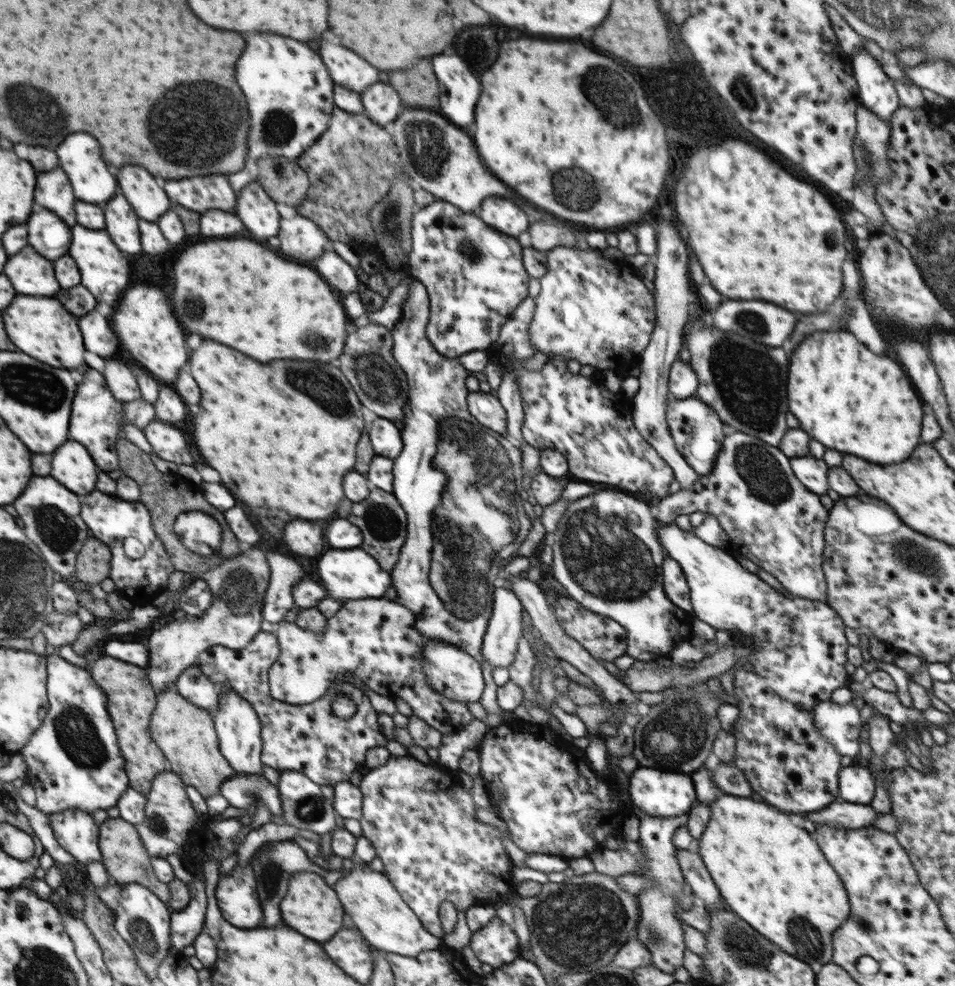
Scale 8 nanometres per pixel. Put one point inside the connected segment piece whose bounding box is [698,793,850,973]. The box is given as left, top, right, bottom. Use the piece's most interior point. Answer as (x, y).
(771, 873)

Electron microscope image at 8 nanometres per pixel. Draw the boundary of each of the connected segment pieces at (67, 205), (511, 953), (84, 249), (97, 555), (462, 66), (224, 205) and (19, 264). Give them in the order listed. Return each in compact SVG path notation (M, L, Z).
M62 168L44 172L42 178L38 178L38 204L46 210L54 210L54 214L62 214L70 226L76 224L74 202L72 186Z
M498 916L471 935L470 948L482 963L498 968L520 956L518 936Z
M74 226L74 250L70 256L78 266L82 266L82 284L94 294L96 300L116 306L116 300L124 292L128 284L128 260L126 256L114 246L106 230L88 230L84 226Z
M91 536L76 558L77 580L84 587L100 584L100 580L111 576L112 550L100 539Z
M437 54L432 58L440 94L440 114L463 128L474 122L474 106L480 96L480 82L458 54Z
M220 174L172 180L166 182L166 190L170 190L170 198L174 198L174 202L194 212L206 212L212 208L232 212L236 206L236 192L228 178Z
M30 246L10 258L10 266L6 266L6 276L10 278L18 294L54 296L60 290L54 278L52 262L36 254Z

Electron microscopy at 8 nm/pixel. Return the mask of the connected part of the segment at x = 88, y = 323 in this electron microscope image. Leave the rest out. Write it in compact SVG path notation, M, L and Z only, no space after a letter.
M92 310L82 316L82 330L86 330L86 346L90 346L90 352L98 356L110 356L116 352L118 340L110 328L108 318L104 318L100 312Z

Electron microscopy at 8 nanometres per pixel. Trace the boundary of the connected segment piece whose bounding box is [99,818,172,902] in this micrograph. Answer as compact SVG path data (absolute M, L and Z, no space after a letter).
M108 818L100 826L100 846L102 864L106 868L109 877L116 883L122 885L138 884L148 887L150 891L156 892L161 898L170 900L168 886L161 882L154 874L152 856L145 850L144 840L132 823L125 822L122 818Z

